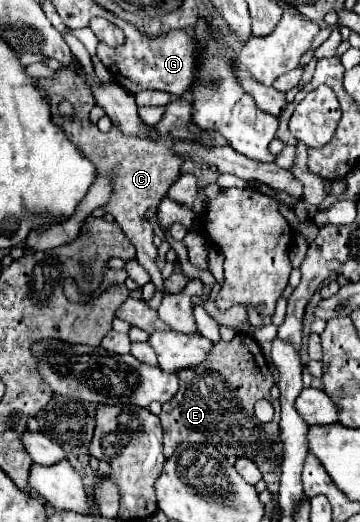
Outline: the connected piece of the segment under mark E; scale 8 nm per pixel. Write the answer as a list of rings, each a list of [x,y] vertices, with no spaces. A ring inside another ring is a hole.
[[[235,335],[229,343],[215,345],[213,351],[209,353],[207,361],[195,369],[185,369],[179,375],[179,393],[163,405],[163,411],[159,415],[163,431],[165,431],[165,457],[171,457],[173,451],[177,449],[179,443],[209,443],[217,447],[225,457],[235,455],[235,457],[251,457],[259,471],[263,473],[263,479],[267,483],[267,489],[273,493],[277,499],[277,489],[279,489],[279,465],[283,461],[283,447],[279,441],[279,401],[271,399],[269,391],[273,387],[273,375],[269,371],[269,365],[257,345],[257,341],[249,335]],[[259,399],[267,399],[275,407],[275,417],[271,423],[261,423],[253,415],[253,405]]]

